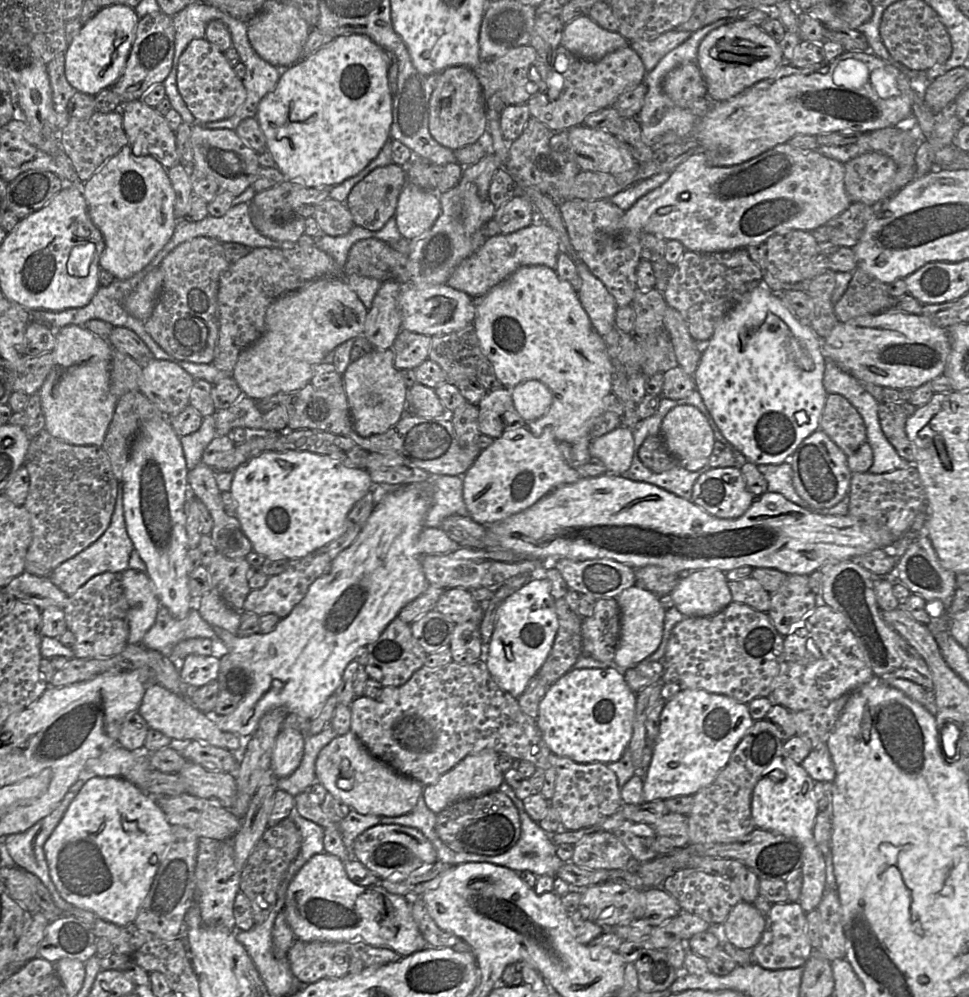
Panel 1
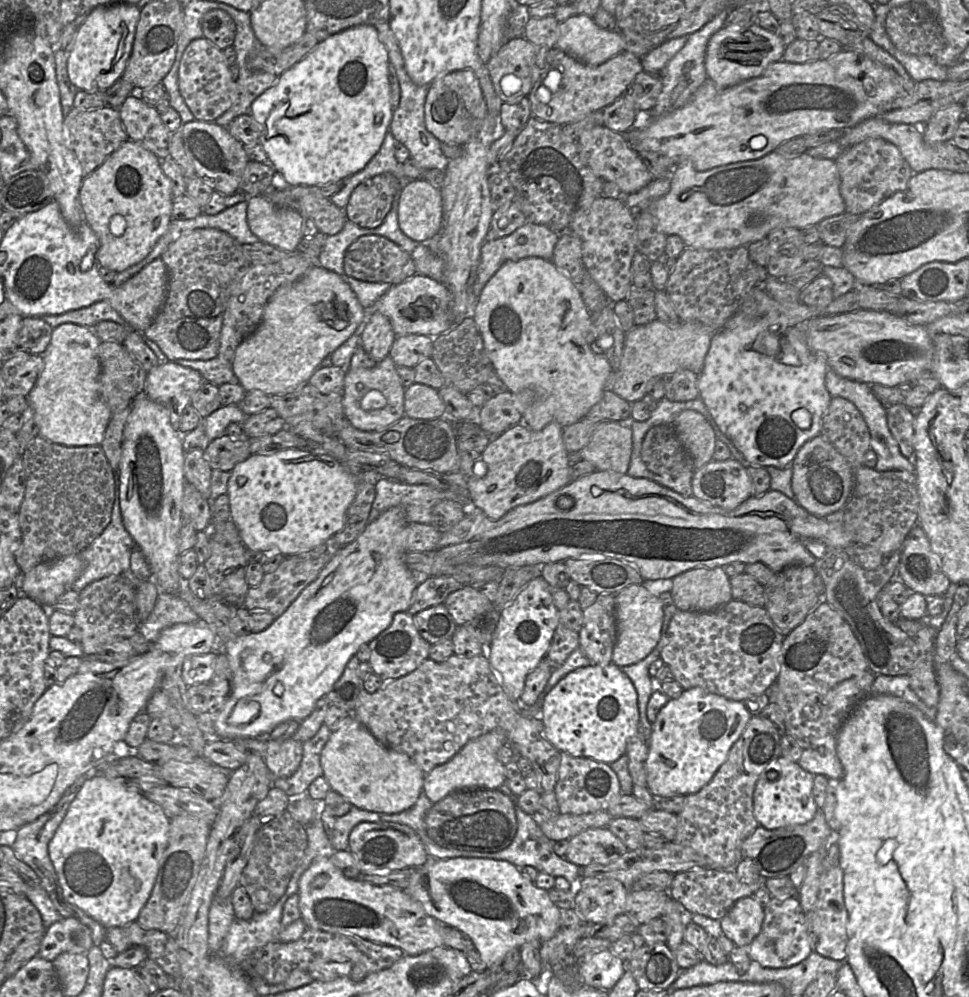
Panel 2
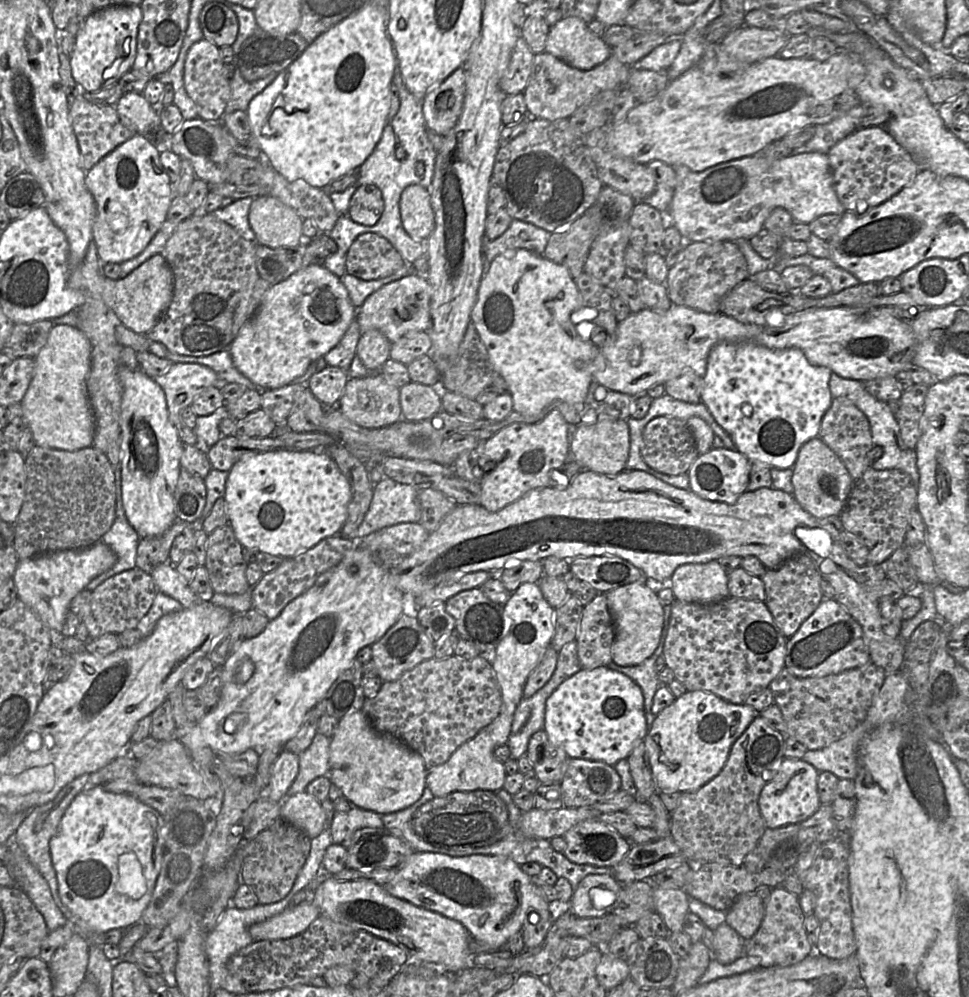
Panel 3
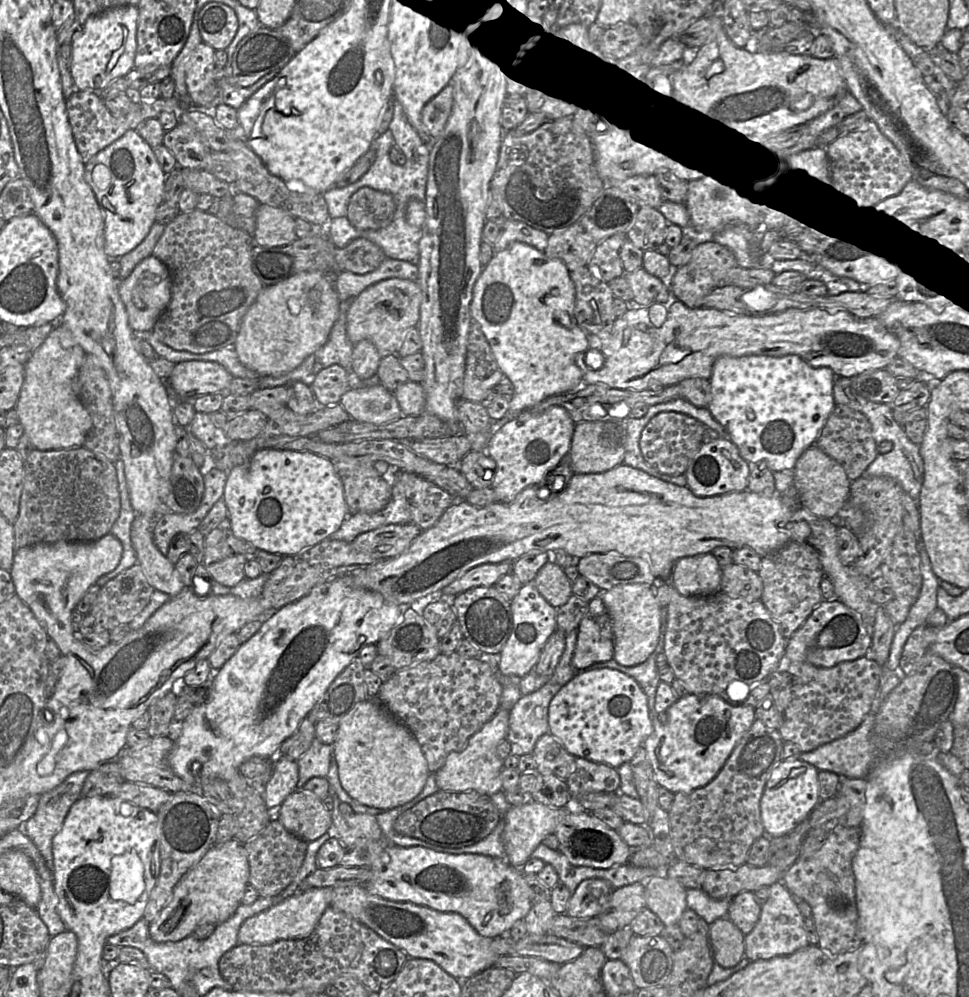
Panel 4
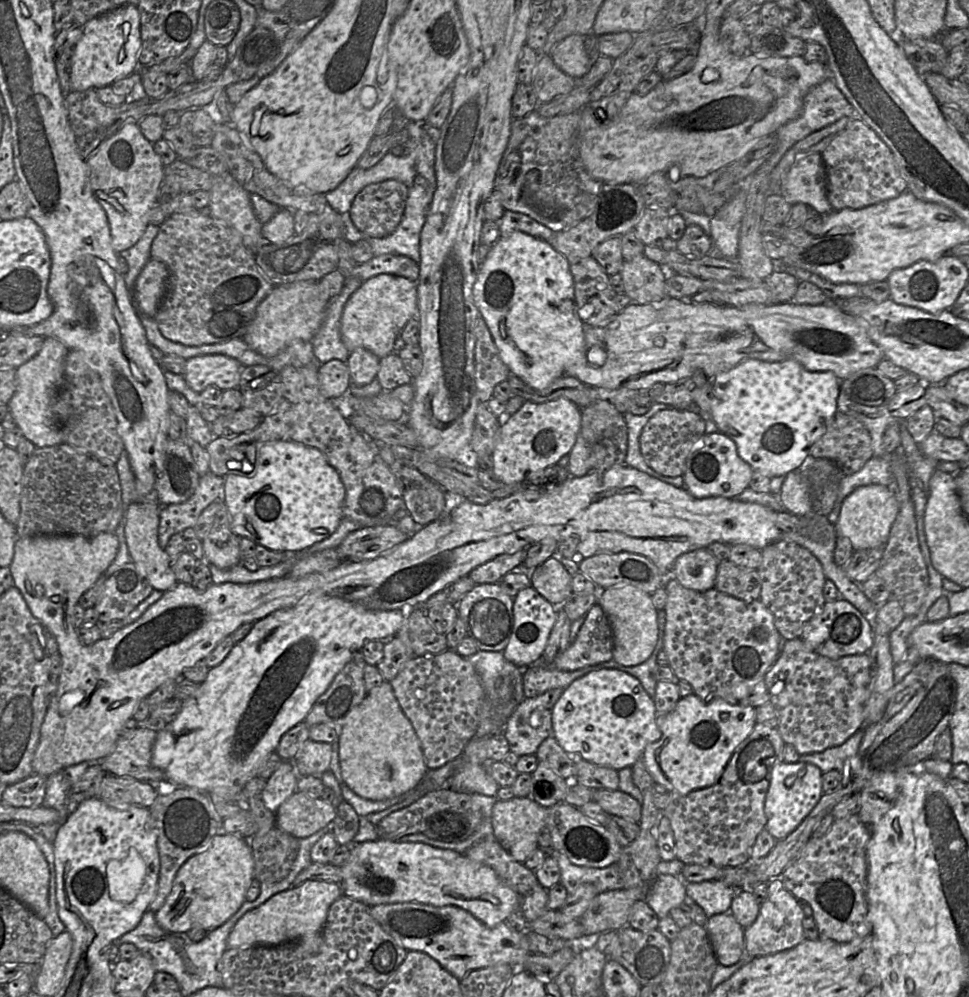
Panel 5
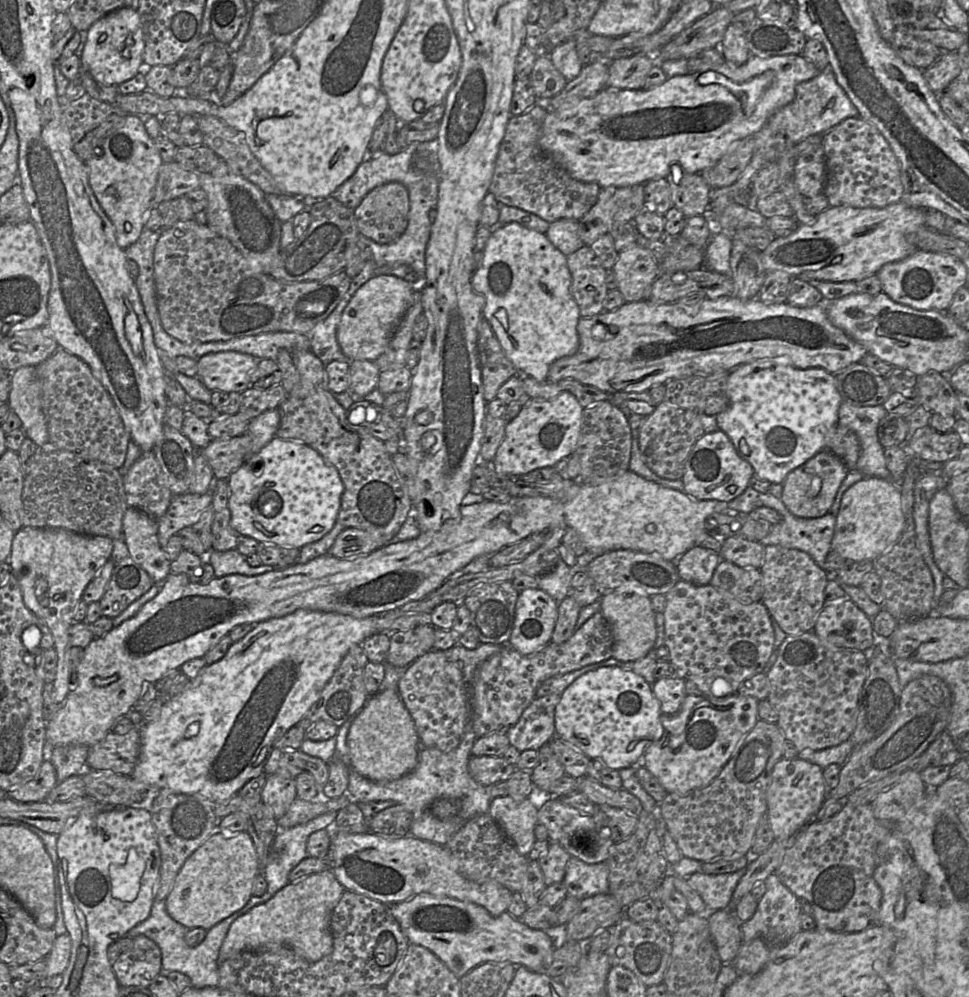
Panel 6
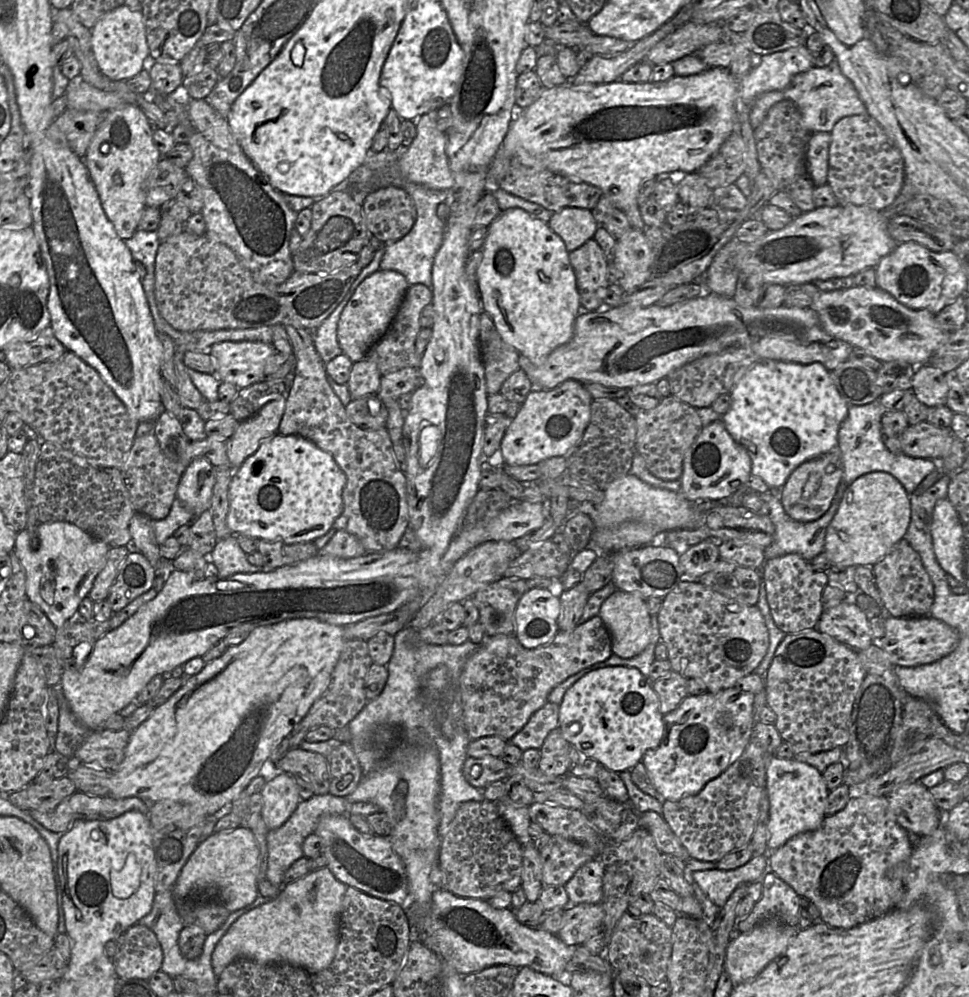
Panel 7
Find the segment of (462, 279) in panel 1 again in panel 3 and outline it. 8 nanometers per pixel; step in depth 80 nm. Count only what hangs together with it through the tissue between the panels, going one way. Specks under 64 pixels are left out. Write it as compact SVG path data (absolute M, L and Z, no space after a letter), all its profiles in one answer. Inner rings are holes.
M513 219L508 230L485 248L484 275L489 270L492 261L507 252L526 249L535 254L544 255L551 236L552 233L545 229Z

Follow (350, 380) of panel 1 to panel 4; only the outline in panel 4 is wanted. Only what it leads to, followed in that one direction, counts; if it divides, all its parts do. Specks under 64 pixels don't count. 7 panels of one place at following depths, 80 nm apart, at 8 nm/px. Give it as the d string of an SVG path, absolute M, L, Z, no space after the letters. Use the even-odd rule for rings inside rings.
M382 384L372 387L348 389L340 404L351 419L362 422L384 424L405 417L393 391Z

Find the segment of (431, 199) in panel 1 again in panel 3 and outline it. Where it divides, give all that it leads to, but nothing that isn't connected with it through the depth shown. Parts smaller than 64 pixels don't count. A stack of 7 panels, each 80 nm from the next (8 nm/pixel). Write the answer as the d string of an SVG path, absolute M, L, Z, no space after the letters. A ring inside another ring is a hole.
M418 184L406 187L399 205L404 230L414 240L425 242L435 228L430 189Z

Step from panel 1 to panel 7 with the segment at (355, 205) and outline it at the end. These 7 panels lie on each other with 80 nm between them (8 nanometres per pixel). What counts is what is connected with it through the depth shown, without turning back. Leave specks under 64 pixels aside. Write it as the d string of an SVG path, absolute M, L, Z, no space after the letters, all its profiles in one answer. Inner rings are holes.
M397 184L371 191L364 196L361 207L369 233L383 244L403 238L417 217L409 194Z

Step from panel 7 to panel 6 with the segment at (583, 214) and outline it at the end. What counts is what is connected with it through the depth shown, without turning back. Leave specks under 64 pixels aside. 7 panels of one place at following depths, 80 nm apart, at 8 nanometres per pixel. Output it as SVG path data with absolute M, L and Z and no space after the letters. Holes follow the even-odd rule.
M560 219L550 223L547 238L563 254L569 256L585 246L579 220Z

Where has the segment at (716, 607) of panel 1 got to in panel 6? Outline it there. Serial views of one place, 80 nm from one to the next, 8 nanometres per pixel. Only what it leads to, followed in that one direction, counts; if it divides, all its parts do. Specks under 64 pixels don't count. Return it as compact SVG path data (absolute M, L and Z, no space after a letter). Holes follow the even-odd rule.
M695 545L672 561L676 561L680 580L702 586L709 584L720 556L713 550Z

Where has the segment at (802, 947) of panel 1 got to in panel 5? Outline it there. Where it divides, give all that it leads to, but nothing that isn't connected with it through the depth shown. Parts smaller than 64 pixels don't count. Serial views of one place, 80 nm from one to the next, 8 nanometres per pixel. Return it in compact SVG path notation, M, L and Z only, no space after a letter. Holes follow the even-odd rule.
M779 878L768 882L767 899L760 904L759 914L754 923L744 929L745 952L751 958L775 954L791 949L805 940L804 912L800 901L790 893Z

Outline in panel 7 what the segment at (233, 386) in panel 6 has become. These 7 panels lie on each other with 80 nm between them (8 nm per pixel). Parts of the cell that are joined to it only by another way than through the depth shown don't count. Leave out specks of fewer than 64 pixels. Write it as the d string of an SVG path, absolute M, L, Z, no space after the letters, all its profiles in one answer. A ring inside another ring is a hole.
M225 341L206 348L202 353L211 355L216 361L216 371L212 374L220 382L229 382L242 389L265 380L265 363L268 357L278 352L273 344L263 342Z

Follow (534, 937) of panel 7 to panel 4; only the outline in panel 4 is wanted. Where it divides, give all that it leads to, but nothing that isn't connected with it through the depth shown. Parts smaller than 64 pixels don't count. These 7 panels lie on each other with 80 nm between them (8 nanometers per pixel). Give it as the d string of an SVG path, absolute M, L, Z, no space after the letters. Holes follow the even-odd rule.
M341 886L333 889L331 904L380 937L403 950L409 958L428 959L459 981L464 981L495 965L502 955L511 955L511 942L502 936L481 936L460 914L440 912L411 902L396 902L370 893L364 886Z

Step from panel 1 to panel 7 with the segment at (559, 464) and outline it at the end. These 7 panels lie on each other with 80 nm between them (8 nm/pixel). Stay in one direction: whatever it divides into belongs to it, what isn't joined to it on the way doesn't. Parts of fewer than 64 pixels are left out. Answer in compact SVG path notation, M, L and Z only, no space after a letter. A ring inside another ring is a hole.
M566 380L553 389L532 389L506 429L500 444L508 465L534 465L554 457L564 456L581 440L591 416L591 394L577 380Z

